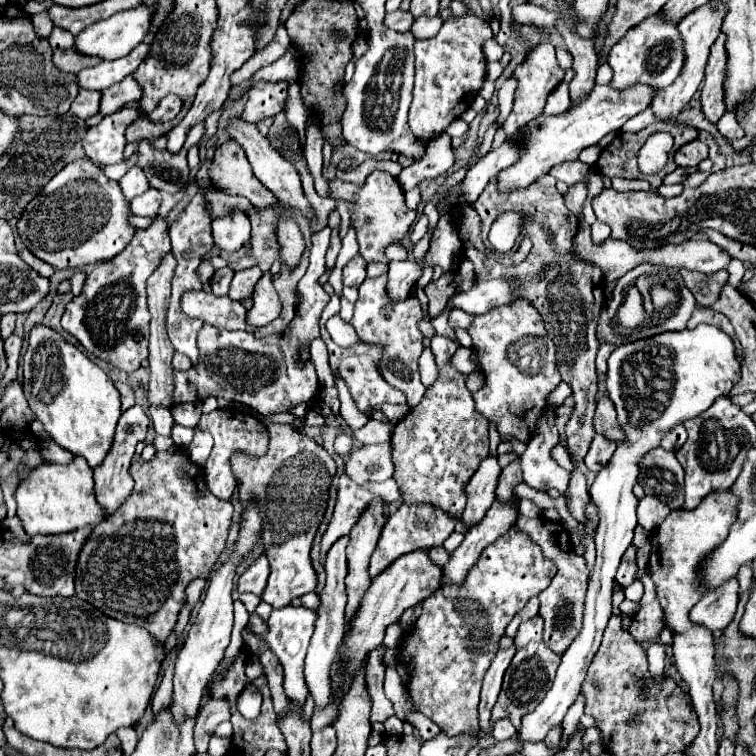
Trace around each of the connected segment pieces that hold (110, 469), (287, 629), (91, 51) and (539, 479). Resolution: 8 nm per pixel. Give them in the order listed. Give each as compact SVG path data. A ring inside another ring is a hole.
M138 405L124 411L120 417L120 421L118 421L118 427L116 427L116 437L114 437L112 451L106 455L104 463L94 469L96 501L98 501L98 505L104 509L104 515L106 515L106 517L110 517L112 513L116 513L116 509L118 509L118 507L130 497L130 493L132 493L134 479L132 479L132 475L128 473L128 469L130 469L130 461L132 461L132 457L134 457L136 445L146 439L148 423L150 423L148 415L146 415L144 409L138 407Z
M288 605L284 609L276 609L276 611L270 613L270 617L266 621L268 631L264 635L260 635L260 639L266 643L266 649L270 649L278 657L278 661L282 663L284 689L286 689L288 699L292 699L294 703L306 703L308 689L306 689L306 683L304 683L304 657L306 657L310 637L314 633L314 621L316 621L314 609Z
M136 7L132 11L124 11L120 15L114 15L112 19L108 21L100 21L100 23L94 23L90 27L86 27L84 31L80 31L76 37L74 37L74 49L82 55L88 55L88 57L100 57L104 61L112 61L112 59L120 59L124 55L128 55L136 45L142 43L144 35L148 33L148 27L150 27L150 19L152 19L152 7Z
M546 409L544 417L540 419L540 431L520 455L522 477L528 487L536 491L558 489L560 493L564 493L564 487L568 487L568 471L564 471L550 457L554 445L558 445L558 431L554 427L552 411Z

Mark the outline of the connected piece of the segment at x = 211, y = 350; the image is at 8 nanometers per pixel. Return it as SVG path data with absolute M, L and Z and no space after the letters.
M330 227L312 235L310 265L306 275L298 283L300 307L298 315L292 319L290 327L282 335L254 337L246 331L224 331L212 325L202 325L198 331L198 351L200 359L188 371L174 371L174 403L202 403L206 397L224 397L232 403L242 403L260 415L288 413L292 405L310 403L320 395L320 383L312 361L302 363L298 359L300 345L308 345L312 339L320 337L320 315L330 301L330 295L318 283L324 275L324 255L330 245Z

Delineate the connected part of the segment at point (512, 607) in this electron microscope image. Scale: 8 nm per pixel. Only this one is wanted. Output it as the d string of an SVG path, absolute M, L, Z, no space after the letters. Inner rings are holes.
M516 523L500 535L492 545L488 545L476 567L468 573L468 579L460 587L444 585L434 595L430 595L424 601L422 615L416 621L414 629L402 637L402 643L398 647L400 659L406 661L412 669L412 681L410 681L410 699L414 701L416 709L424 713L428 719L432 719L448 737L454 735L478 735L478 697L480 697L480 683L484 677L484 671L488 671L492 657L498 651L498 641L510 623L510 619L526 605L526 601L540 591L544 591L550 583L550 579L556 573L556 565L546 559L540 551L540 547L524 533L516 529Z

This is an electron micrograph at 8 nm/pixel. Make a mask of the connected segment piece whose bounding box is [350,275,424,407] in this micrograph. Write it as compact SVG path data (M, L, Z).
M382 275L376 279L366 279L358 287L358 301L354 303L354 307L356 307L354 317L350 319L350 323L354 325L360 341L382 347L382 359L378 363L380 375L388 385L404 391L408 407L416 407L424 397L424 385L418 373L418 357L422 353L422 339L424 339L418 329L418 323L424 319L424 313L418 299L406 297L396 303L390 301L386 293L386 275Z

